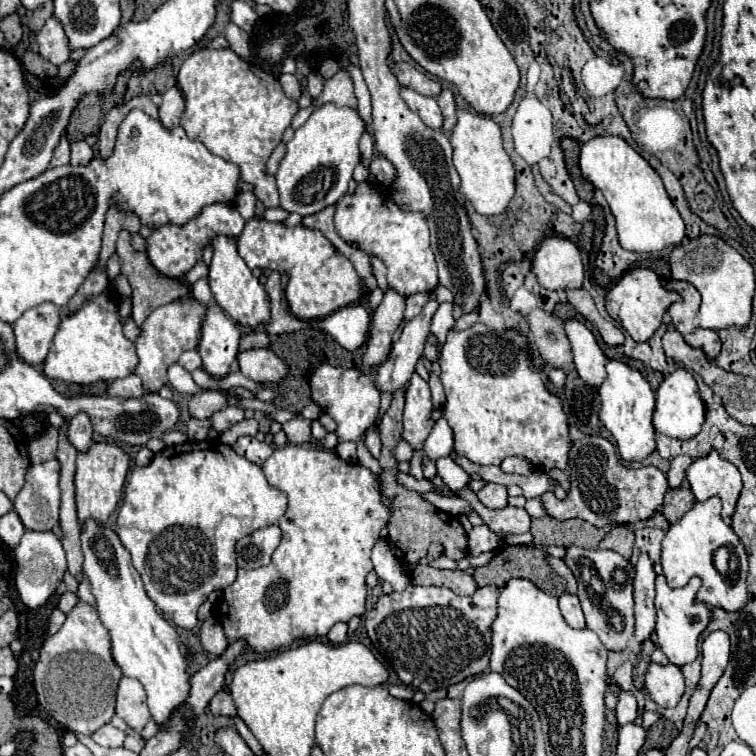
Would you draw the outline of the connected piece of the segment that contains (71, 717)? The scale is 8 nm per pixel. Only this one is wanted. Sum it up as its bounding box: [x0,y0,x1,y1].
[34,600,122,734]

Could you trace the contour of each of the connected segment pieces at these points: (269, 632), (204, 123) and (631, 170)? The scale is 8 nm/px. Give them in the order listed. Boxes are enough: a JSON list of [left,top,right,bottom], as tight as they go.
[[216,444,388,654],[176,48,298,208],[580,136,684,252]]

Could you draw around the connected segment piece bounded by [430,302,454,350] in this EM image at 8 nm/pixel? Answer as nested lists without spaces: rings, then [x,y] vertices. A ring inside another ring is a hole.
[[[446,302],[446,304],[440,304],[436,314],[432,316],[432,322],[430,322],[430,330],[438,336],[438,350],[442,346],[442,342],[446,340],[446,334],[448,330],[454,326],[454,318],[452,318],[452,304]]]

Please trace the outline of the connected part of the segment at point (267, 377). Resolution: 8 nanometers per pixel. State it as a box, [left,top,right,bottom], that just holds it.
[238,348,288,384]

